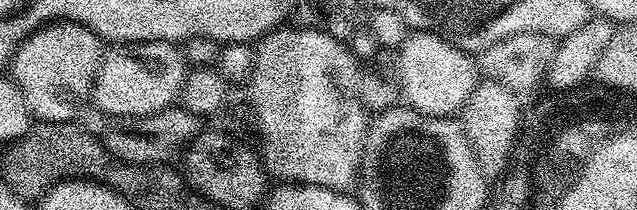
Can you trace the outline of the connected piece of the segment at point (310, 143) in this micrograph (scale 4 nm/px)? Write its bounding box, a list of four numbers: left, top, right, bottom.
[248,28,368,190]

